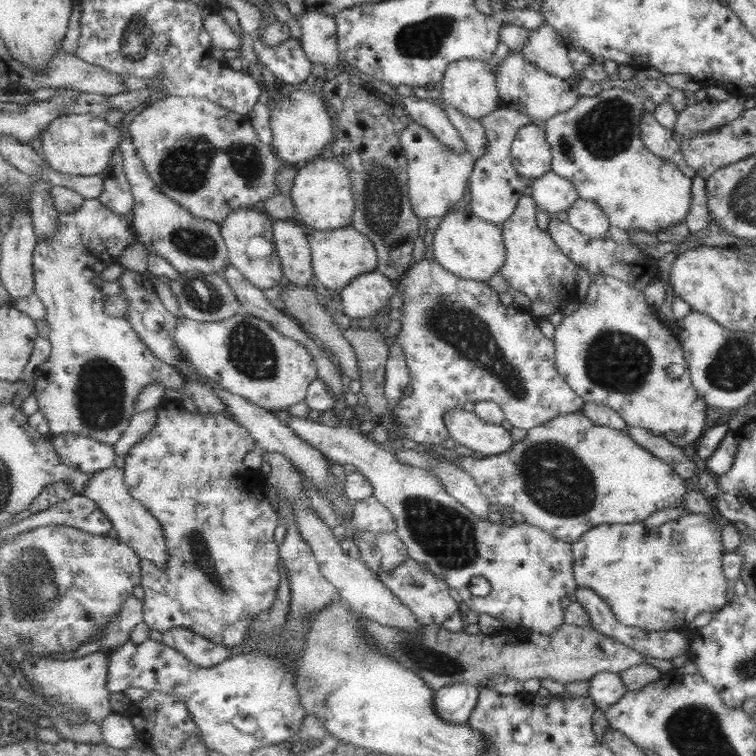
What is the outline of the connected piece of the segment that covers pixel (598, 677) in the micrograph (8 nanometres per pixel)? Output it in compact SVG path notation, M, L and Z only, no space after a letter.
M613 672L594 674L588 683L588 697L601 711L610 707L614 702L620 701L620 697L627 691L622 682L622 677Z

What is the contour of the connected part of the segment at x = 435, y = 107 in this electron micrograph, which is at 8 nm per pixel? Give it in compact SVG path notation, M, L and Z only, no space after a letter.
M400 96L402 102L410 110L410 116L420 124L429 128L437 135L442 142L450 146L452 152L464 154L466 152L466 143L460 136L458 129L450 122L448 113L442 106L432 102L429 99L418 98L417 96Z

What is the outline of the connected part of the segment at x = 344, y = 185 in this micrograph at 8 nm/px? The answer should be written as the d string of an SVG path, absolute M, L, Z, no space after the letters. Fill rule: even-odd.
M318 157L299 170L291 198L301 224L309 229L336 230L354 226L357 196L349 171L334 158Z

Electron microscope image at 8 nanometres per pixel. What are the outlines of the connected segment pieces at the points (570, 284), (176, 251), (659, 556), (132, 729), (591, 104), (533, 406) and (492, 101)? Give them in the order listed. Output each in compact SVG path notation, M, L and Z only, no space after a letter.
M522 195L518 199L514 214L504 224L505 247L508 251L502 276L510 286L510 292L519 290L528 296L531 302L555 302L566 305L579 302L576 291L576 272L574 261L570 260L554 242L546 231L542 231L536 223L538 207L530 195Z
M131 137L124 138L120 147L124 156L125 172L136 197L132 226L137 239L148 246L150 254L158 253L168 259L181 273L194 270L208 274L226 273L233 262L222 232L222 224L200 218L181 202L167 195L145 168L145 163L138 154L137 145Z
M688 513L654 529L646 528L644 521L632 525L598 525L571 543L571 548L577 586L594 590L610 606L618 622L628 627L646 631L687 630L700 612L718 612L729 601L726 594L731 582L722 572L721 522L715 518Z
M114 712L102 723L105 742L119 749L128 749L136 746L140 734L133 719Z
M604 88L600 94L595 96L579 96L578 102L566 110L566 112L555 114L552 118L548 118L544 122L544 131L546 131L546 141L550 143L550 151L552 151L552 167L551 171L558 174L558 176L569 180L578 192L578 196L584 200L594 201L604 211L604 214L608 217L609 223L620 230L632 231L643 230L644 232L656 233L668 226L674 226L674 224L684 223L688 212L690 212L690 206L692 206L692 179L685 176L679 170L676 164L665 162L656 155L656 153L650 152L644 142L641 139L640 132L640 119L642 119L643 113L643 99L641 96L635 95L632 92L626 92L624 88Z
M422 259L422 261L414 263L410 267L410 272L406 273L406 276L402 277L398 281L397 287L401 292L403 292L403 298L405 300L403 304L403 326L401 331L395 335L394 340L398 344L402 344L402 348L406 350L406 356L408 356L407 362L409 363L409 368L411 371L412 378L412 388L414 389L411 396L406 396L404 398L402 407L395 410L393 422L401 422L402 429L400 432L403 437L416 441L427 447L441 448L445 445L446 440L450 440L450 430L446 422L446 415L451 411L464 409L466 402L483 402L491 401L494 402L505 415L506 420L510 422L512 427L519 429L524 429L526 431L535 428L536 426L545 424L552 418L573 413L583 413L583 407L585 406L585 401L578 397L578 394L574 393L574 390L570 389L570 386L562 380L561 375L557 372L556 367L556 354L555 354L555 342L553 339L549 339L539 327L539 317L531 315L530 312L526 310L520 310L512 305L504 306L500 302L499 293L490 287L485 281L477 281L476 279L465 279L461 275L455 275L450 273L450 270L446 269L438 259L429 260Z
M464 58L450 62L443 81L442 98L448 100L458 112L481 121L482 118L494 113L494 110L501 107L501 95L497 87L497 77L490 71L487 63L480 60Z

